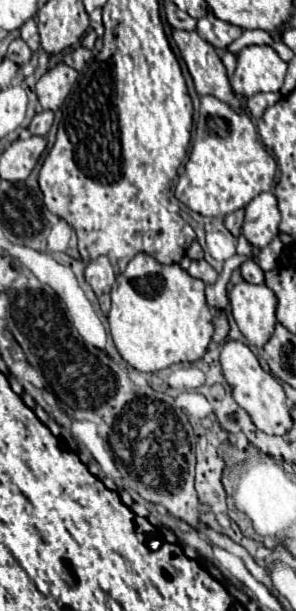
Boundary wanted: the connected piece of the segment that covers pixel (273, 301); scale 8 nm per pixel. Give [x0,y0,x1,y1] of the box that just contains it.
[230,283,278,347]

